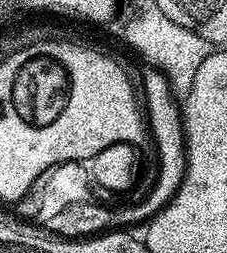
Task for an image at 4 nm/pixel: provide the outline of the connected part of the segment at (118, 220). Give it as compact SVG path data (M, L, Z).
M146 67L143 72L143 92L145 98L143 92L142 95L147 117L147 126L152 139L153 136L155 138L155 144L159 152L157 178L151 192L141 202L117 210L103 208L102 221L97 222L97 226L93 226L93 236L107 229L119 230L129 227L127 226L129 224L148 221L156 215L162 207L172 201L172 198L177 194L177 190L185 177L187 151L185 149L184 121L180 105L173 97L169 81L167 81L163 74L159 73L159 71L153 67Z

